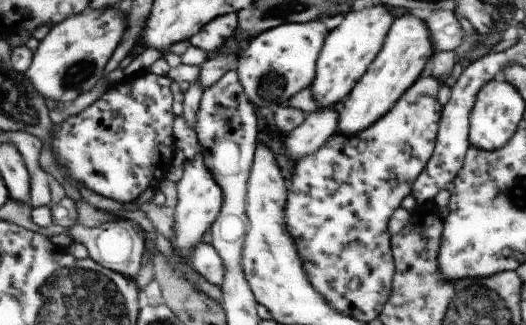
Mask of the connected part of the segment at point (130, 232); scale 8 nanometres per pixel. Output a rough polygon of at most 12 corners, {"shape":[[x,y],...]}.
{"shape":[[135,221],[76,224],[88,257],[135,278],[148,235]]}

